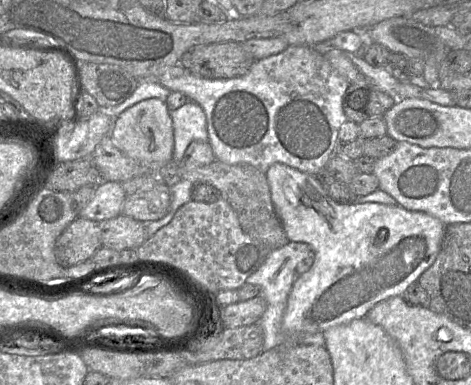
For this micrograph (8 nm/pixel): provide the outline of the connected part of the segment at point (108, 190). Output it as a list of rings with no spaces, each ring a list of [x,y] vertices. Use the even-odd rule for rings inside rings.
[[[101,181],[91,201],[81,210],[79,217],[103,222],[122,214],[122,206],[127,197],[122,182]]]

